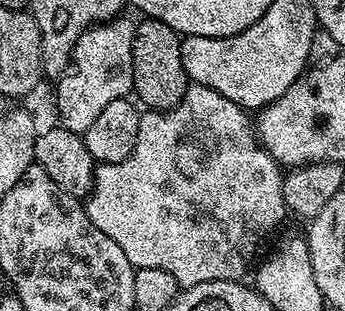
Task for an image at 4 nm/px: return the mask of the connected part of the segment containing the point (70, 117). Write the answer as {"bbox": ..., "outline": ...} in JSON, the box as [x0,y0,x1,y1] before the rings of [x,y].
{"bbox":[54,16,135,135],"outline":[[[120,16],[100,26],[91,26],[79,37],[71,53],[73,69],[54,83],[58,125],[82,135],[92,126],[93,120],[97,120],[98,114],[113,104],[113,100],[127,98],[132,93],[135,27],[134,21],[130,22],[127,16]]]}

